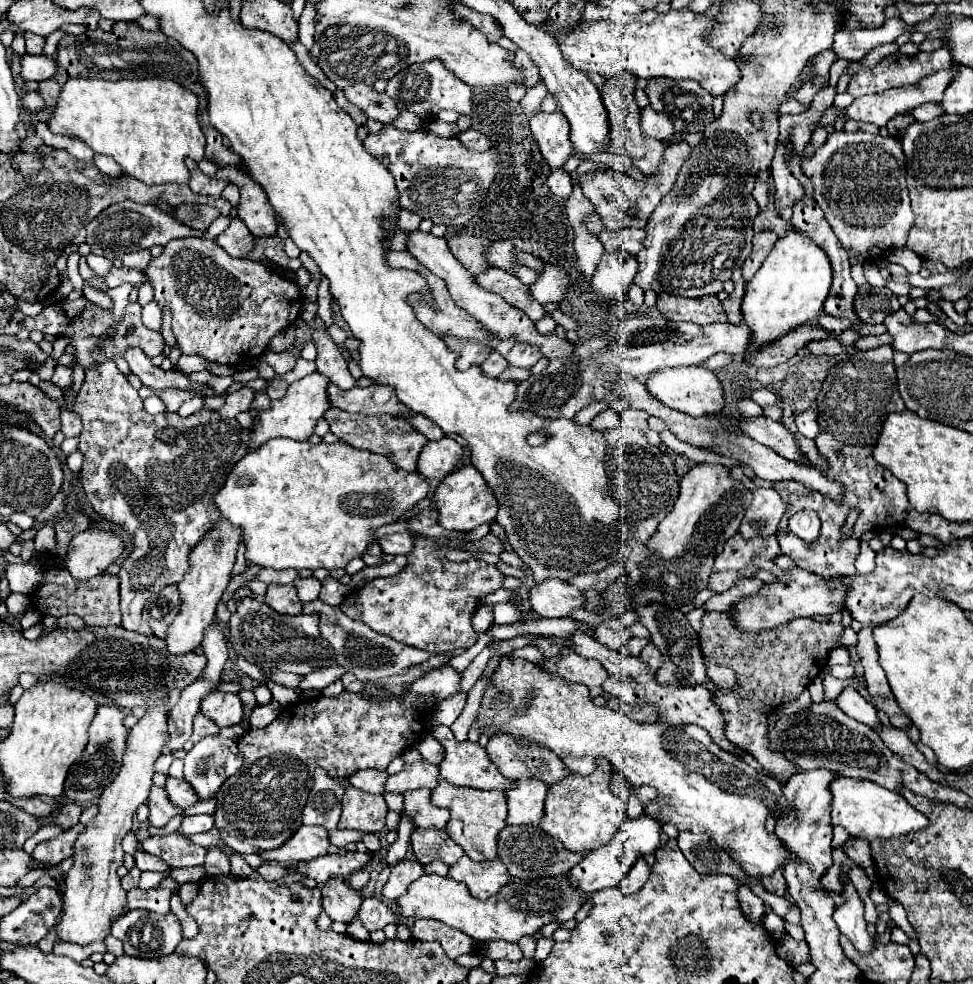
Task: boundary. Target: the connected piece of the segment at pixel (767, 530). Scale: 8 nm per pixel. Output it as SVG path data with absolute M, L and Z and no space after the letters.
M753 488L753 500L745 510L739 526L739 534L749 540L753 536L771 536L777 532L777 524L785 514L787 504L773 488Z

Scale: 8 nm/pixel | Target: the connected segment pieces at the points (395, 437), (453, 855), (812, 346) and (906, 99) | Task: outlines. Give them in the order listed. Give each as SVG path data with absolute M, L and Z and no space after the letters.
M329 408L323 416L331 432L345 444L357 448L357 450L369 450L387 456L395 466L403 468L405 472L415 472L417 470L417 458L421 448L429 442L421 432L417 432L413 426L407 424L403 418L393 418L393 416L361 416L361 414L349 414L339 408Z
M417 828L411 834L411 846L413 846L415 858L421 864L441 860L443 864L451 866L465 854L463 848L459 844L455 844L445 832L437 832L437 830L421 830L421 828Z
M825 338L825 340L811 340L807 344L811 354L827 354L827 356L835 356L841 352L851 352L851 348L845 348L839 344L837 338Z
M953 64L953 68L947 68L947 70L939 70L939 72L935 72L935 74L931 74L931 76L927 76L925 80L919 80L917 84L911 84L909 88L891 88L891 90L885 90L885 92L881 92L881 94L873 94L873 96L863 96L863 98L857 98L857 100L853 100L853 104L851 106L847 106L847 108L837 108L837 106L829 106L827 110L825 110L825 116L821 116L821 120L815 124L815 128L819 128L819 126L823 126L823 128L827 128L827 126L831 126L831 124L835 124L841 116L847 116L847 118L851 118L851 120L865 120L865 122L873 122L875 126L885 126L891 118L895 118L897 114L905 114L905 112L909 112L909 110L913 110L913 108L917 108L917 106L921 106L921 104L941 104L941 100L943 100L943 92L945 92L945 88L951 84L951 80L957 76L957 64Z

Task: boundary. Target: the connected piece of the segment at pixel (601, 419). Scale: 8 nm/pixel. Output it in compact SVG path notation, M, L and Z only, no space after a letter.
M607 408L607 410L599 412L599 414L591 420L589 426L593 426L593 430L599 430L599 432L613 430L613 428L619 426L619 412L615 412L613 408Z

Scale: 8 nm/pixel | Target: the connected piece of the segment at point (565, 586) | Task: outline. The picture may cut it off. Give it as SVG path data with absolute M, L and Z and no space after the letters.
M543 580L529 590L531 610L543 618L567 618L571 608L581 608L583 602L579 588L565 580Z

